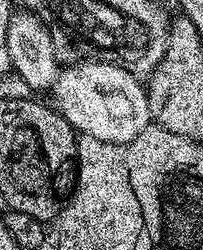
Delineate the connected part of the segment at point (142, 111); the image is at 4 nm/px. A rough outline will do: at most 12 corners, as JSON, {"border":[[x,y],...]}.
{"border":[[113,63],[65,66],[55,110],[80,135],[134,141],[145,84]]}

